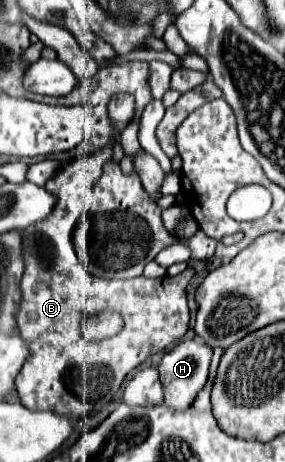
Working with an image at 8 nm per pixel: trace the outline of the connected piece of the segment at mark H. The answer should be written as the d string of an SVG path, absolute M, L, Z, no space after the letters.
M185 339L177 347L173 347L169 353L165 353L165 357L159 363L159 375L161 375L163 389L165 389L167 405L171 405L173 409L187 409L187 405L191 405L191 401L195 399L195 393L207 381L211 355L213 355L213 349L197 339L191 339L191 341Z

